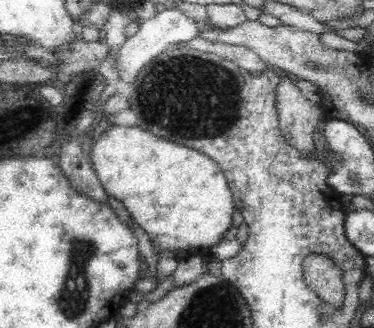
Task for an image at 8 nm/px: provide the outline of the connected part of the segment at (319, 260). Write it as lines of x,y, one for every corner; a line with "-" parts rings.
310,254
303,263
304,282
317,293
329,308
340,309
344,305
342,269
329,256

